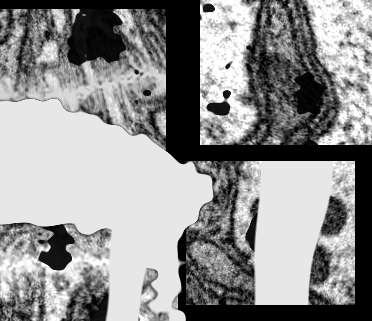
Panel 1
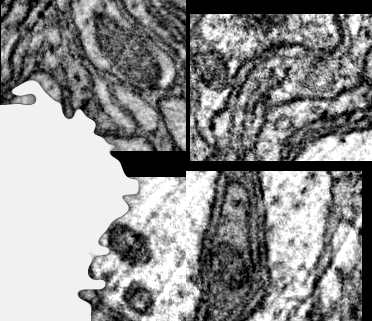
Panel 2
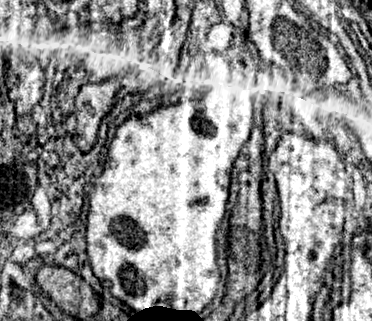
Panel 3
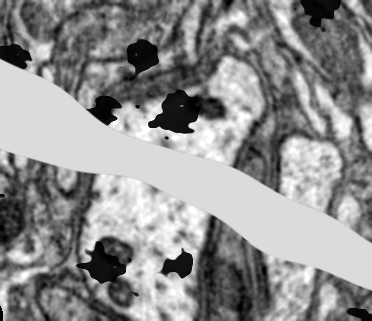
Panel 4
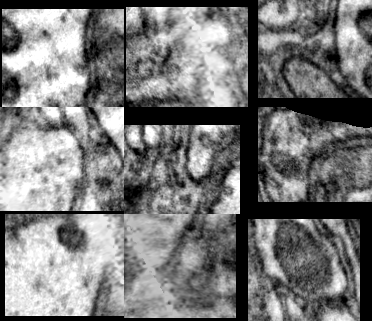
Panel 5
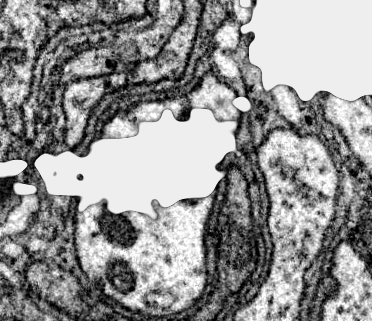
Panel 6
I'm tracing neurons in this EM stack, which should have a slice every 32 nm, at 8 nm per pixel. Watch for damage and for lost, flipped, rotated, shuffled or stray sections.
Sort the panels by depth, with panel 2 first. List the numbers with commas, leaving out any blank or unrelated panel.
2, 4, 5, 1, 3, 6

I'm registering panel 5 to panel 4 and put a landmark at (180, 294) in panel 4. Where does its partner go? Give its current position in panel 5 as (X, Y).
(71, 75)

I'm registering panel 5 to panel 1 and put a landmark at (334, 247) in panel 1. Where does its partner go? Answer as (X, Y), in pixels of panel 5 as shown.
(18, 65)

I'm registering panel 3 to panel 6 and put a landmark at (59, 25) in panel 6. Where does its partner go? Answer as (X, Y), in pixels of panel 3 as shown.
(48, 25)

